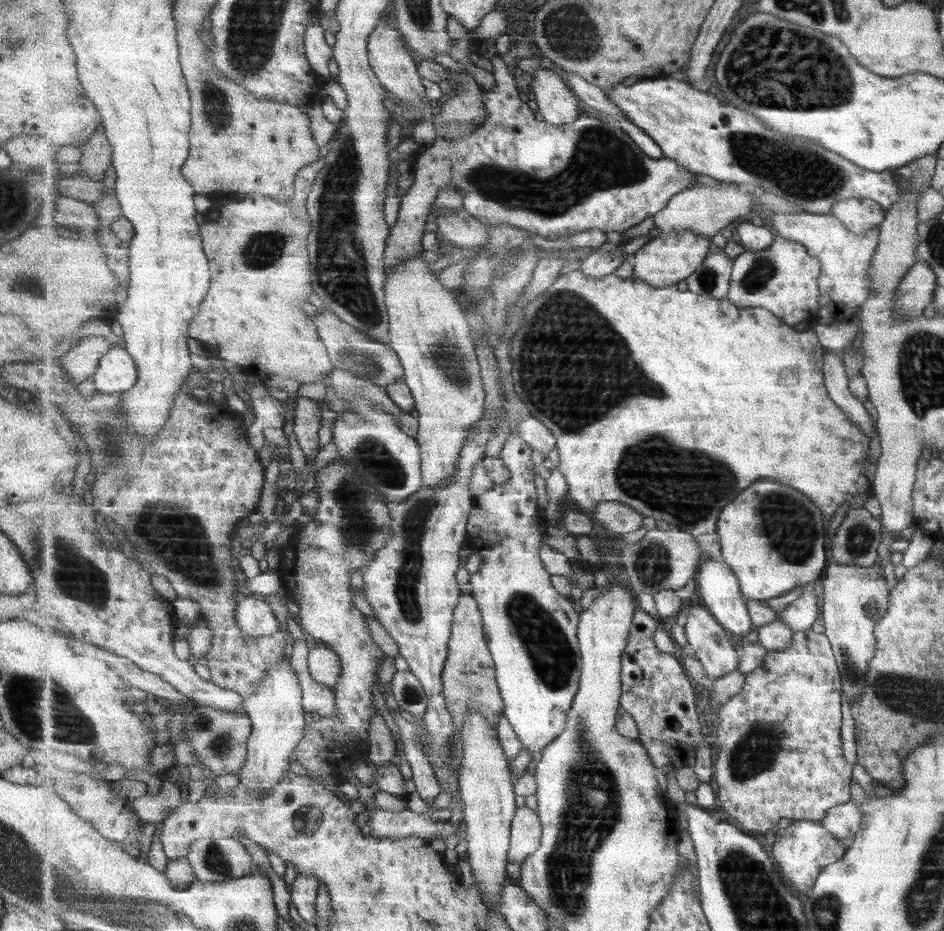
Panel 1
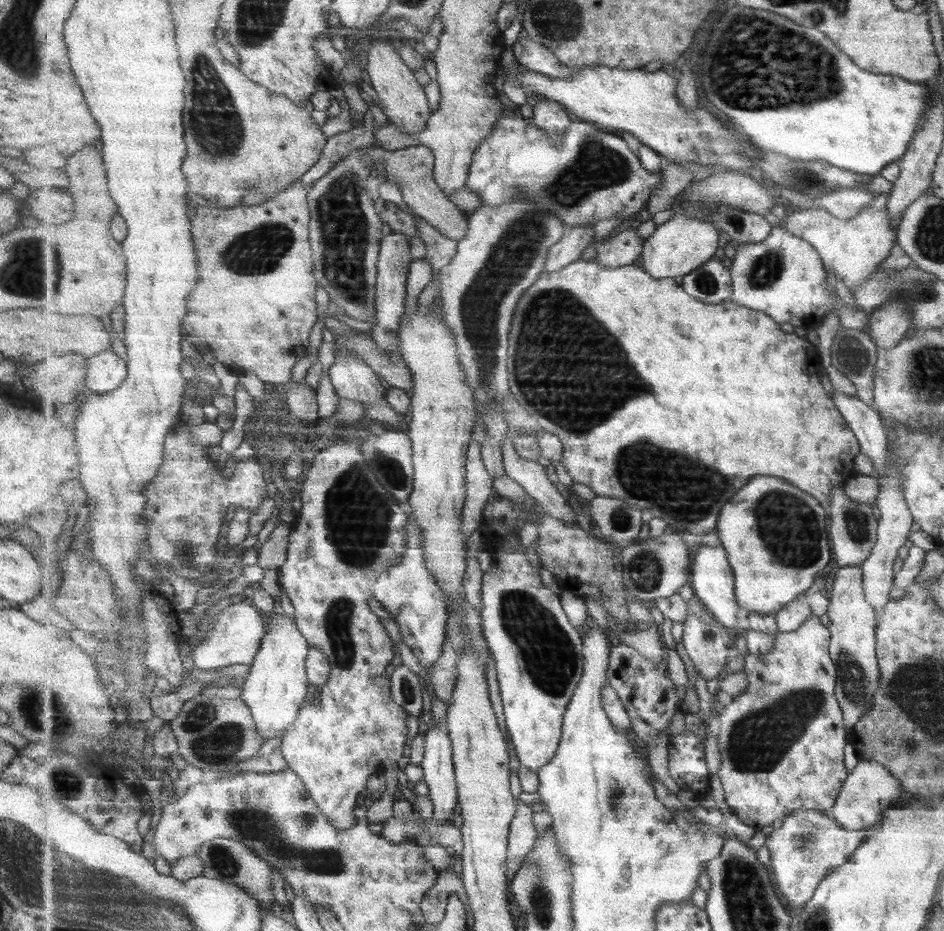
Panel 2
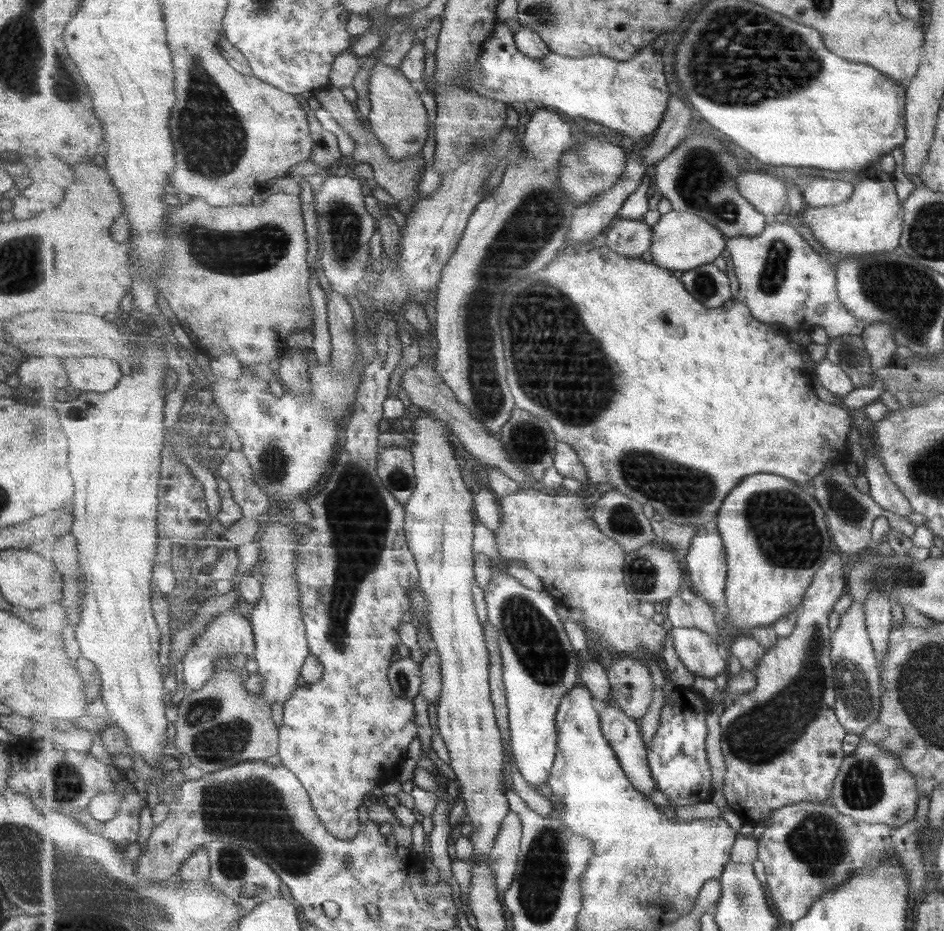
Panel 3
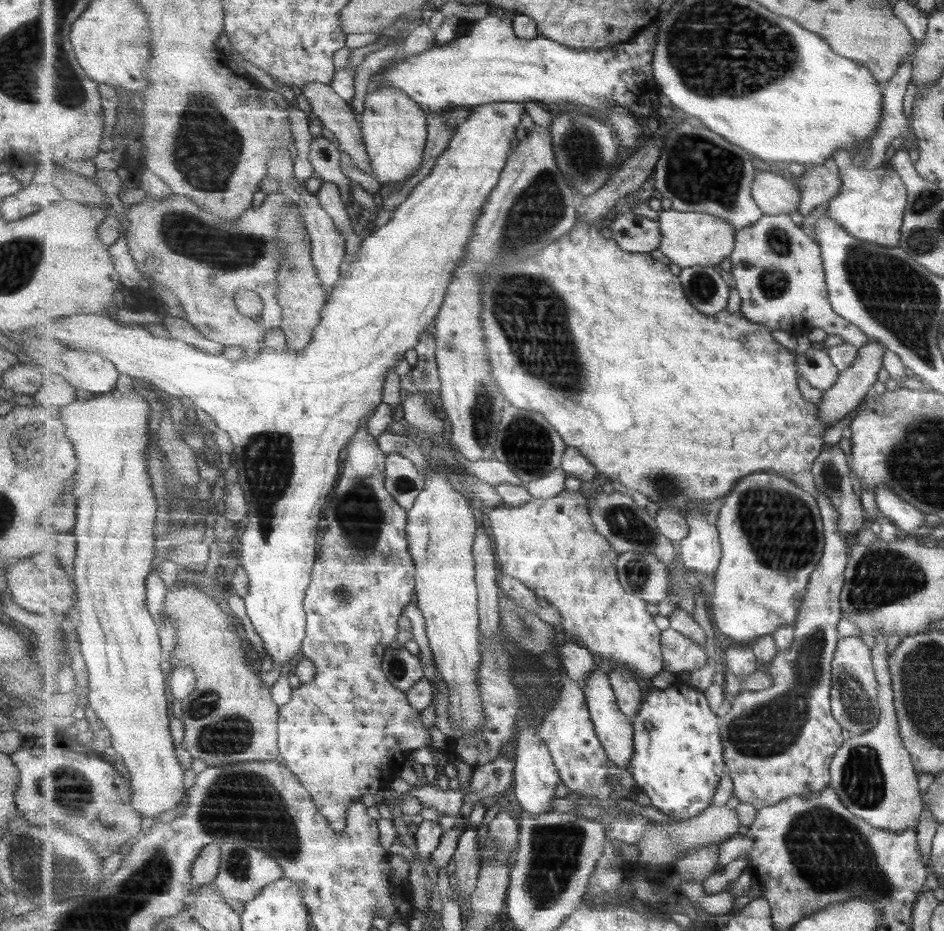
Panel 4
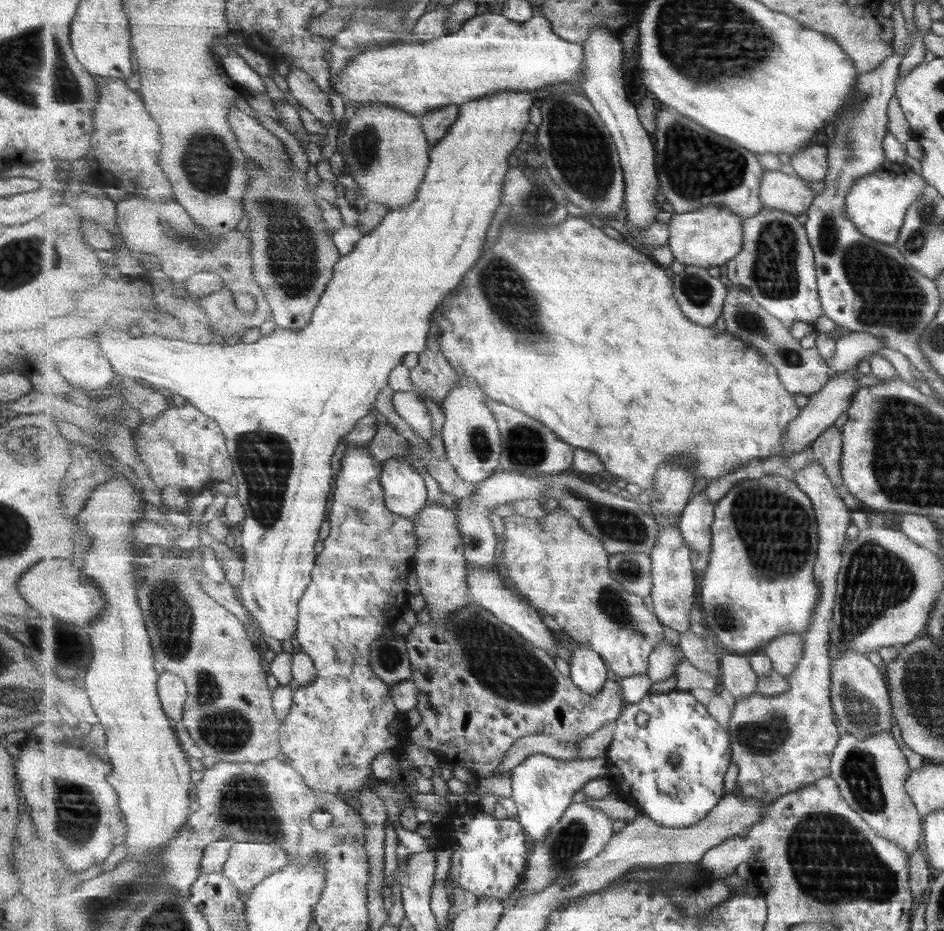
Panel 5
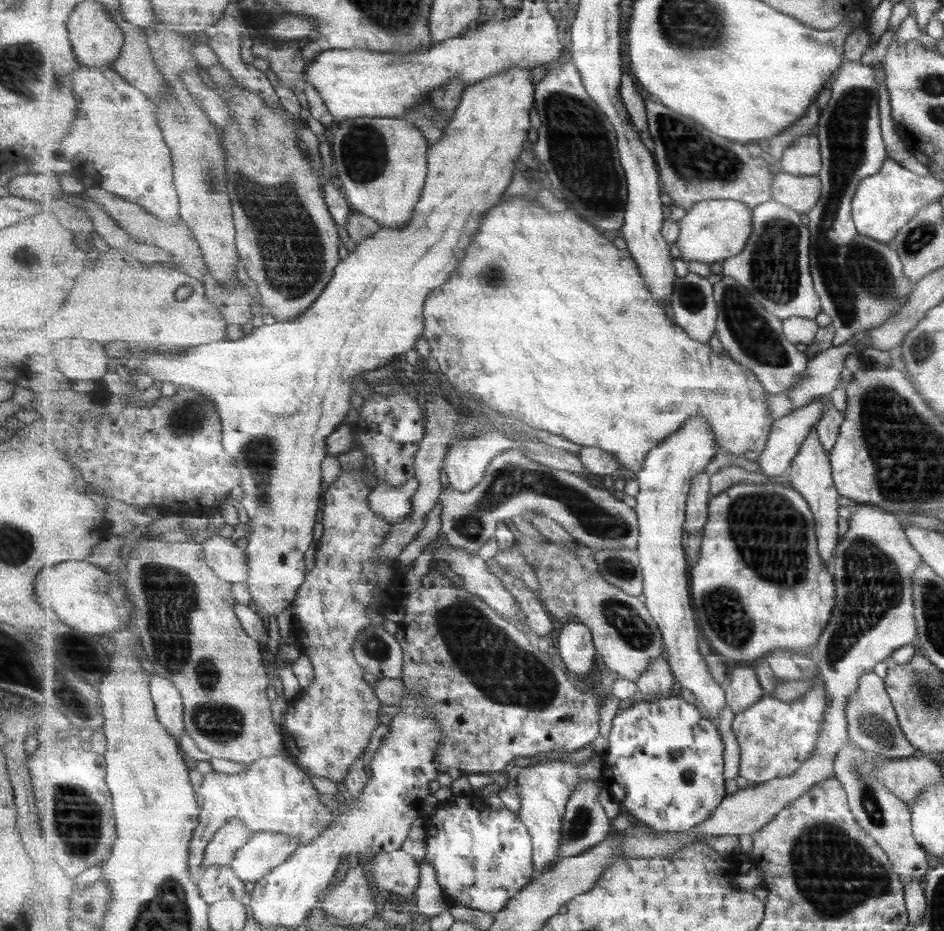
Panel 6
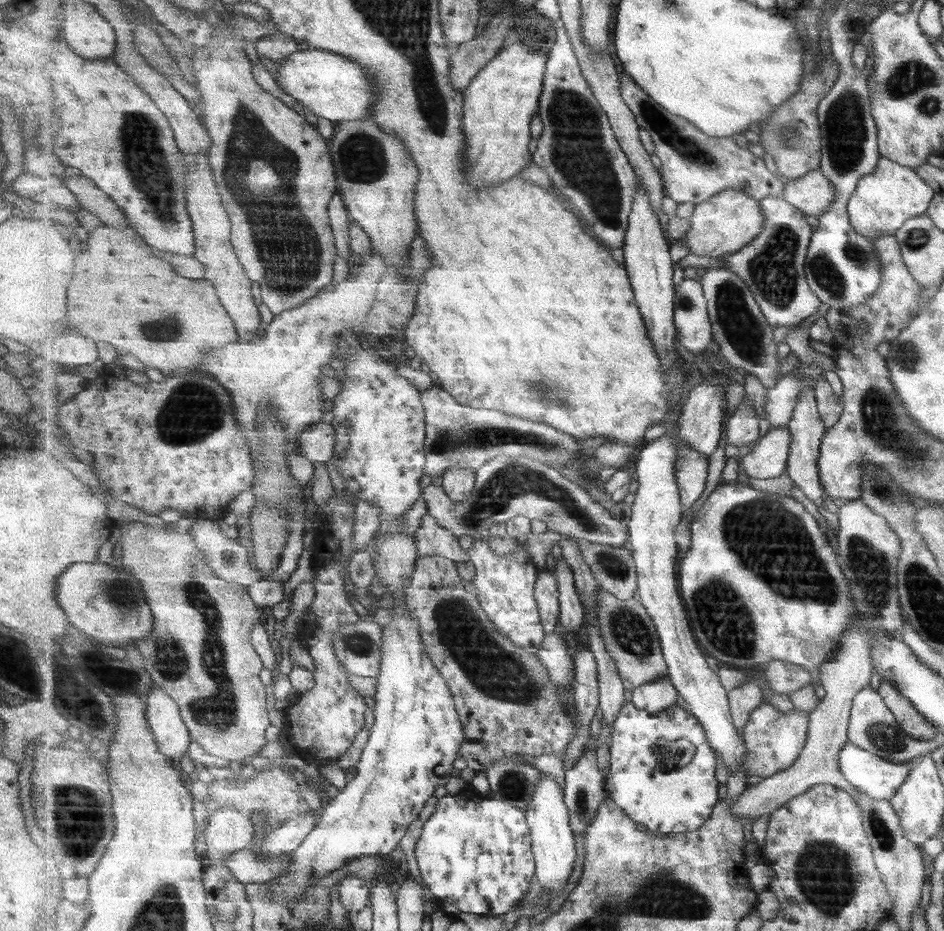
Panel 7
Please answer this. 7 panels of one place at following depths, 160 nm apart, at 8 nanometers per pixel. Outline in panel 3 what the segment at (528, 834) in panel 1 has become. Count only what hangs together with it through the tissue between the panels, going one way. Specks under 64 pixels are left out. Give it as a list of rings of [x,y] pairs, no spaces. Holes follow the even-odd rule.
[[[512,810],[502,824],[494,852],[490,855],[498,891],[505,892],[516,879],[523,836],[524,824],[520,814]]]

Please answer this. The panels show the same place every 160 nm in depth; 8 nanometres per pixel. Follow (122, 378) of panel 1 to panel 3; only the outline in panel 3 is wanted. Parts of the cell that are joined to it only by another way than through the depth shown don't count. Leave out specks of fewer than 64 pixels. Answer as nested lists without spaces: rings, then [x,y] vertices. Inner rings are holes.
[[[73,356],[63,360],[69,373],[72,393],[109,392],[123,378],[119,361],[104,356]]]

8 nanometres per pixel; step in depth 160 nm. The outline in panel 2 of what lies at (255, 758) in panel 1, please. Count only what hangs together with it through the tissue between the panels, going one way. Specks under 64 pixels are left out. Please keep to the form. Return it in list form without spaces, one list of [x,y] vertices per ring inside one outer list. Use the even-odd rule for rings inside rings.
[[[279,609],[271,613],[273,613],[273,616],[267,618],[267,634],[263,637],[261,648],[246,675],[245,683],[239,697],[251,708],[257,730],[264,739],[283,739],[284,732],[296,722],[297,717],[300,715],[301,706],[308,700],[308,688],[311,682],[308,679],[308,672],[306,671],[306,658],[308,657],[308,650],[311,645],[305,636],[303,636],[295,619],[291,620],[287,614]]]

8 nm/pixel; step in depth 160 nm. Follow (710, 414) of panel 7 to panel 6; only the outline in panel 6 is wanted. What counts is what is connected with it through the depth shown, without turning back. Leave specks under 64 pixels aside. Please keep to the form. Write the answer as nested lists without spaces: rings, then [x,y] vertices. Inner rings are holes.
[[[695,416],[685,423],[679,433],[667,437],[649,453],[641,472],[634,477],[640,485],[634,508],[640,520],[639,562],[643,570],[645,604],[656,620],[664,636],[667,660],[676,680],[688,689],[697,703],[713,722],[720,719],[727,708],[726,690],[709,670],[706,660],[699,652],[699,626],[695,620],[687,556],[683,548],[683,530],[686,523],[686,509],[691,481],[706,471],[706,466],[717,456],[719,444],[713,428],[704,416]]]

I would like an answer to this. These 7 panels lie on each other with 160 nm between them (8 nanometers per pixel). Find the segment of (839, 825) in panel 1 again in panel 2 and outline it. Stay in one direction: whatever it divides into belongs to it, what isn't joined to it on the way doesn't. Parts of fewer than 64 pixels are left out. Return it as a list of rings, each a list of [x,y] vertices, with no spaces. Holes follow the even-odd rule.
[[[858,760],[855,767],[842,783],[836,796],[834,807],[829,811],[833,820],[841,828],[861,830],[871,827],[880,819],[881,810],[889,807],[899,807],[899,795],[903,794],[896,777],[891,776],[884,766],[874,760]]]

